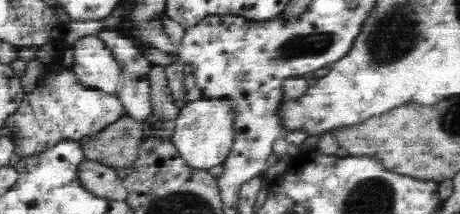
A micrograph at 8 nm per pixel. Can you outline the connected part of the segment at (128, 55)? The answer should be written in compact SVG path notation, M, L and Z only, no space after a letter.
M104 28L97 33L97 36L105 43L105 46L112 51L115 60L121 67L122 75L120 76L120 85L117 87L115 94L123 103L127 117L138 122L149 121L152 113L152 104L150 82L148 82L146 75L148 75L148 67L150 67L151 62L146 60L140 51L140 46L134 42L132 37L120 35L120 32L116 32L116 28Z

